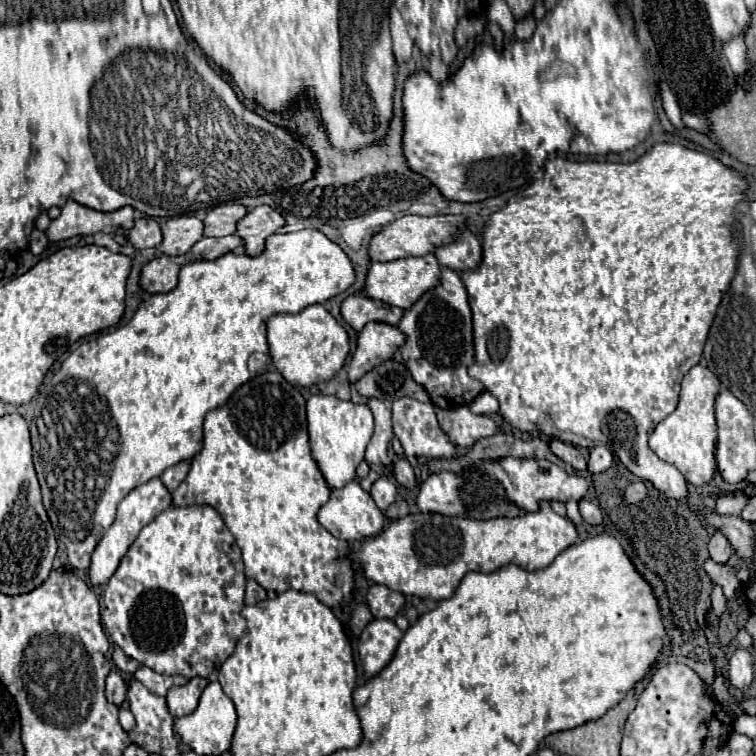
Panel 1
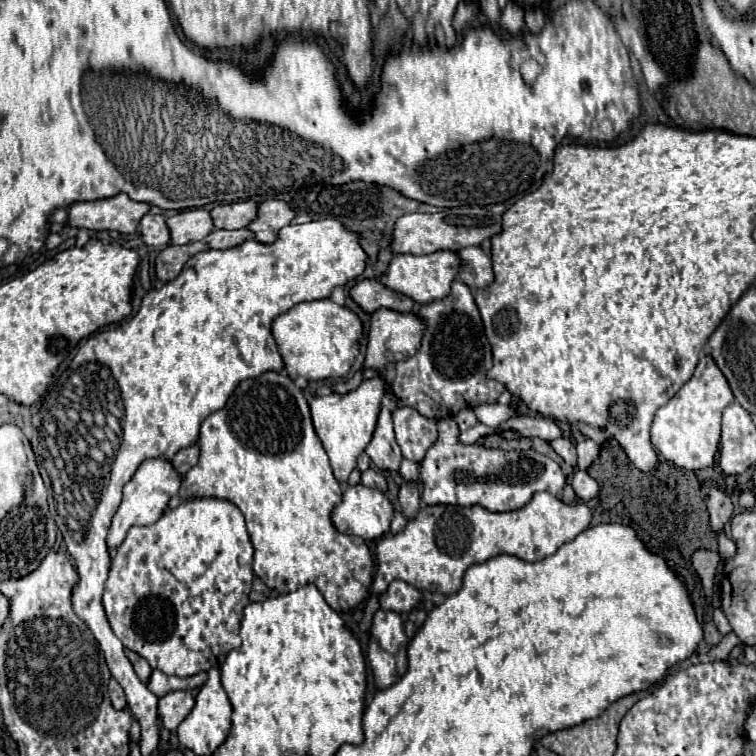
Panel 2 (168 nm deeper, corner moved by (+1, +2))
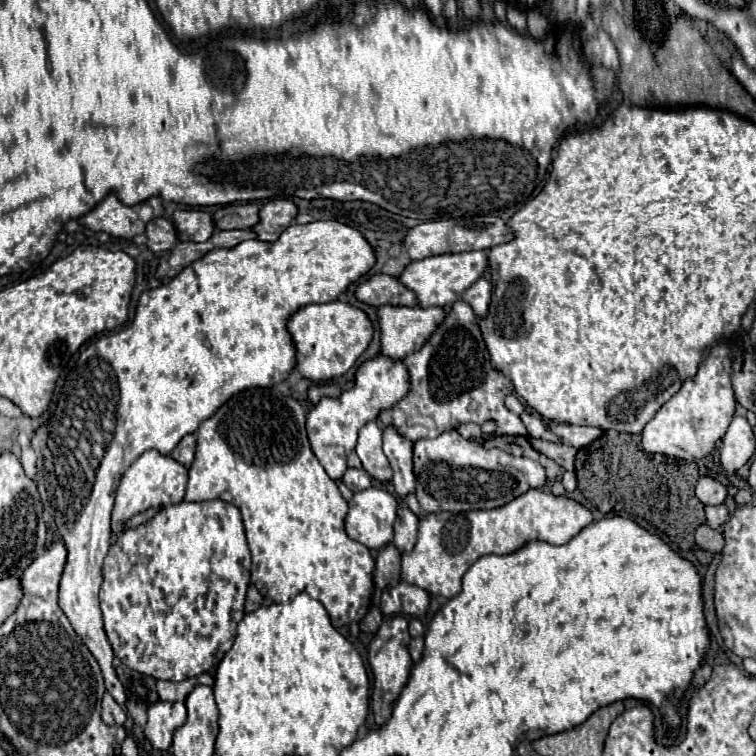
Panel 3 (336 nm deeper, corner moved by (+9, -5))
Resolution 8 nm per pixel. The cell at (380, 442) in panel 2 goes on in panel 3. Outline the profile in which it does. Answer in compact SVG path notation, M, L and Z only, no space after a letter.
M376 420L368 422L358 436L358 444L356 444L356 454L362 460L364 470L380 480L380 482L388 482L392 480L392 468L388 464L388 458L382 452L382 428L378 426Z

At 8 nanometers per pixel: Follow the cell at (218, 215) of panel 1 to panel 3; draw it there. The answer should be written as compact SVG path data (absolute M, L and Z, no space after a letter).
M230 204L214 212L214 226L218 230L246 230L258 222L258 204Z

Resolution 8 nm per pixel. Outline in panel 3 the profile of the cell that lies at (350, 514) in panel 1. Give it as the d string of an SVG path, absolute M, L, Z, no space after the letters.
M368 488L356 492L348 502L350 510L346 514L346 534L368 546L370 550L384 548L394 538L394 522L398 502L394 496L380 488Z

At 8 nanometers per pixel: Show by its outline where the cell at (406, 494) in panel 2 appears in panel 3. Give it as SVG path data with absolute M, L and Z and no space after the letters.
M400 506L398 518L394 524L394 544L400 552L410 550L410 546L414 546L416 530L418 530L418 516L410 508Z

